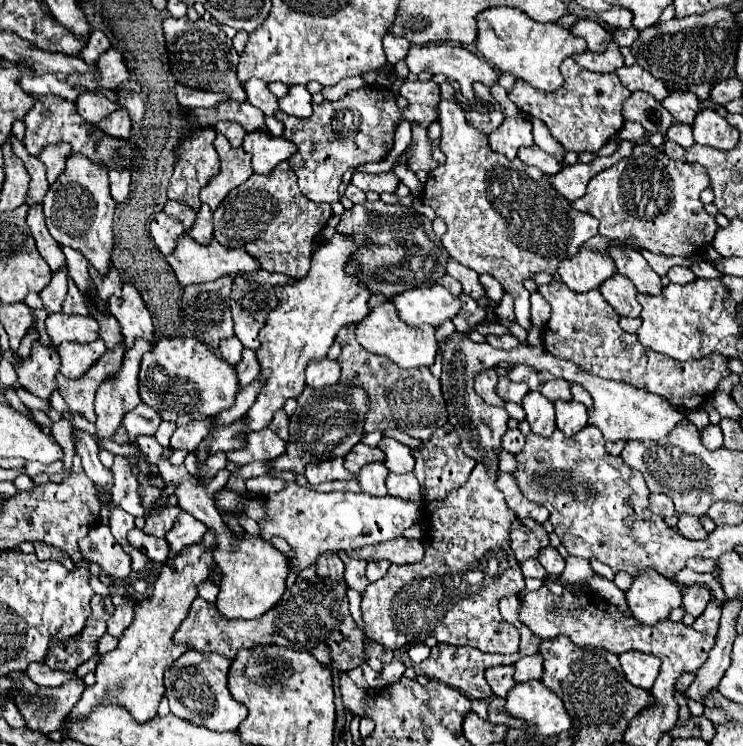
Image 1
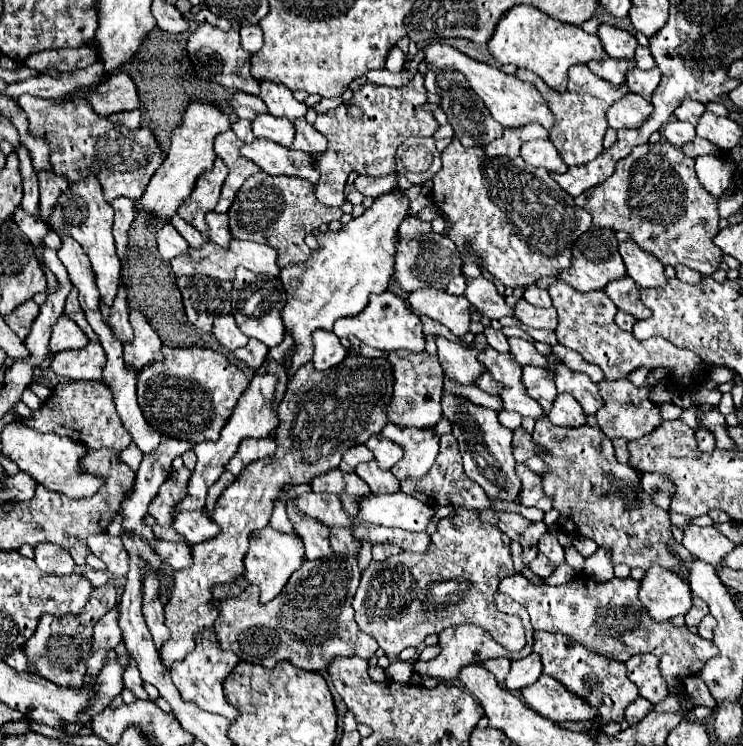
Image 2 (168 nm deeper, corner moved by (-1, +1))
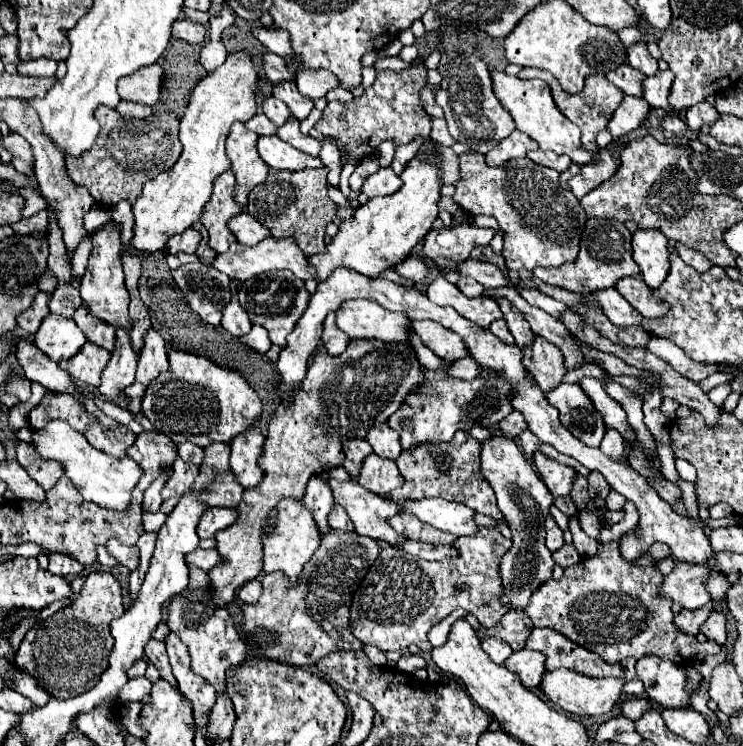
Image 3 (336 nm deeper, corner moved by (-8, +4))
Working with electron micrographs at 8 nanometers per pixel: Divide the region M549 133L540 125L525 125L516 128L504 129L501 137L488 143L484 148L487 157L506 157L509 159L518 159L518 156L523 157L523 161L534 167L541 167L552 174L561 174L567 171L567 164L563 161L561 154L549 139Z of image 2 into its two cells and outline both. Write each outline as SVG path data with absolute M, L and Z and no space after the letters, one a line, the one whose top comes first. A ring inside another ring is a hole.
M525 125L516 128L504 129L501 137L488 143L484 148L487 157L506 157L518 159L520 148L526 142L548 138L549 133L540 125Z
M549 137L526 142L520 148L520 155L528 165L544 168L549 173L561 174L567 171L567 164Z

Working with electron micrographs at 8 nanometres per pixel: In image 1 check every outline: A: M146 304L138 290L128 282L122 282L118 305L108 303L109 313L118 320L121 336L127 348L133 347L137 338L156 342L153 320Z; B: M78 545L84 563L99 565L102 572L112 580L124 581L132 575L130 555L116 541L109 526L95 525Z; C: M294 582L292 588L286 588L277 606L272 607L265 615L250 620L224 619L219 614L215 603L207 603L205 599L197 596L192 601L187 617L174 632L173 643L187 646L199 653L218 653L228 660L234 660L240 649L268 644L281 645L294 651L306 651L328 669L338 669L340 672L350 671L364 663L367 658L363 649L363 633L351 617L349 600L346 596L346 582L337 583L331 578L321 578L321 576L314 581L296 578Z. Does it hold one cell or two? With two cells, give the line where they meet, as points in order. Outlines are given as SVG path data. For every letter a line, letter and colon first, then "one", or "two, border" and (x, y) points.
A: one
B: one
C: one

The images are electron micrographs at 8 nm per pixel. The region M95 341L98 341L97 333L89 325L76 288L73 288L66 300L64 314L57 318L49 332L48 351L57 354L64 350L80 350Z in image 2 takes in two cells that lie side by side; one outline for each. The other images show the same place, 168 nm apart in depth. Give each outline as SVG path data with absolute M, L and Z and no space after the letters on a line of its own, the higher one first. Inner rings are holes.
M76 288L71 289L71 292L66 300L64 314L71 318L72 322L75 322L76 326L81 328L81 331L86 334L87 339L89 339L90 342L98 341L97 333L94 332L91 325L89 325L85 311L83 311L79 303Z
M62 314L49 332L48 351L57 354L64 350L80 350L89 342L81 328L67 315Z

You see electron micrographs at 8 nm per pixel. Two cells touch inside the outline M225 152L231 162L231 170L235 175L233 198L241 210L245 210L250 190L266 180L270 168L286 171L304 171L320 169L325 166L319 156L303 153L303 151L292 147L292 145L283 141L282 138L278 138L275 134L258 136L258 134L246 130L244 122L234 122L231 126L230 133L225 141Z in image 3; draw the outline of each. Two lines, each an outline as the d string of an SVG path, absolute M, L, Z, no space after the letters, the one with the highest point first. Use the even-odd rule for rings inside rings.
M234 122L225 141L225 152L235 175L233 198L245 210L250 190L266 180L270 166L257 150L258 134L246 130L244 122Z
M277 135L259 136L257 139L257 150L260 158L270 168L286 171L304 171L320 169L325 165L319 156L303 153L278 138Z

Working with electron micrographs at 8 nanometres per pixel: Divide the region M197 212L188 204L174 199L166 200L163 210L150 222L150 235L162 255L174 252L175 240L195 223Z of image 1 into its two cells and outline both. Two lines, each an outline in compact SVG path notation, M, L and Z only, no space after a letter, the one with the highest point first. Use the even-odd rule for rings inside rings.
M170 198L166 200L166 204L163 204L163 211L166 215L170 215L182 222L185 230L195 223L197 216L197 212L188 204Z
M163 210L154 216L154 220L151 220L149 231L155 246L165 256L174 252L175 240L185 234L183 223L166 215Z

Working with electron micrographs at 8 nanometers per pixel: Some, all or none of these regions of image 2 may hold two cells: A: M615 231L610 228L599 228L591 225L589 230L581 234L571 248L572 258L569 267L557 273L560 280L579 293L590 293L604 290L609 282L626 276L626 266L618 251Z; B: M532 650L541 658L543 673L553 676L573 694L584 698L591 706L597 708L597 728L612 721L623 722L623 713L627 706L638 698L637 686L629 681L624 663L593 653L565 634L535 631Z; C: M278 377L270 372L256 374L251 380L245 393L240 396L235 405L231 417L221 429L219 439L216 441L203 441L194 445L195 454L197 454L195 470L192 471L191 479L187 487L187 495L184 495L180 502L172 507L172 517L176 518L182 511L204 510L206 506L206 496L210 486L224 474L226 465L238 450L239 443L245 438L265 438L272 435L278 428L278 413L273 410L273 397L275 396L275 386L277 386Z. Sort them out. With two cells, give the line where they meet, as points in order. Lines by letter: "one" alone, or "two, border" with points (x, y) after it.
A: one
B: one
C: one

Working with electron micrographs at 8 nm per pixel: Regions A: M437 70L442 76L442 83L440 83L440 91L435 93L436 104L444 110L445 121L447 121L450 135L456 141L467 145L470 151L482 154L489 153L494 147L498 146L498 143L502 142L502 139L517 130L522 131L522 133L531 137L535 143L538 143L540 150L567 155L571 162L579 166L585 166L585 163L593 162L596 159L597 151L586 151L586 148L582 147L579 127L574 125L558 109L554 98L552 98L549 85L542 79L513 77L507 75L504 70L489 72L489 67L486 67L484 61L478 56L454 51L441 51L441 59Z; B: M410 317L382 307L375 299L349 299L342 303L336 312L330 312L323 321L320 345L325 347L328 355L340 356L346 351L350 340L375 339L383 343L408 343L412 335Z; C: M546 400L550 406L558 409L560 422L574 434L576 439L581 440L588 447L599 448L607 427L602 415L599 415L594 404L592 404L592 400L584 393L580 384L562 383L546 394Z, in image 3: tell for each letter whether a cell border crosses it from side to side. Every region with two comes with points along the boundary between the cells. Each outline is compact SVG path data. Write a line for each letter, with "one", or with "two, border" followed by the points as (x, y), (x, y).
A: two, border (490, 72), (491, 86), (497, 101), (511, 116), (516, 129)
B: two, border (335, 312), (335, 323), (350, 339)
C: one

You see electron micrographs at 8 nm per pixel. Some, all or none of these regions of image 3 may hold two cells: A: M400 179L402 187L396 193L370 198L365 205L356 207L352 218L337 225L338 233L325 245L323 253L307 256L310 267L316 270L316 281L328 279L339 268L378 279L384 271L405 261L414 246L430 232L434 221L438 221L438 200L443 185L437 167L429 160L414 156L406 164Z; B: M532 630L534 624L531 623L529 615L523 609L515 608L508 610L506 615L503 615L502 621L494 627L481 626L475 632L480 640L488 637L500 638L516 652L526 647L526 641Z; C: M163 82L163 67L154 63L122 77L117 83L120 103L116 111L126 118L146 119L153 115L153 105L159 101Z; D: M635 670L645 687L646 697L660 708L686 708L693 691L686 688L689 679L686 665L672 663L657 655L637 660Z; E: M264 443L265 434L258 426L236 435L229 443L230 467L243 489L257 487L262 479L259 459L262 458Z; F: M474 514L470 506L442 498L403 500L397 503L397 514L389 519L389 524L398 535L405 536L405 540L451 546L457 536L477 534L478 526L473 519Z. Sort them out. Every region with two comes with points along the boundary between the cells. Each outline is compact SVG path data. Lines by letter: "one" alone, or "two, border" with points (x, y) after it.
A: one
B: one
C: two, border (121, 100), (142, 102), (151, 107)
D: one
E: one
F: two, border (397, 514), (409, 513), (421, 522), (429, 523), (438, 530), (453, 533), (456, 536)

